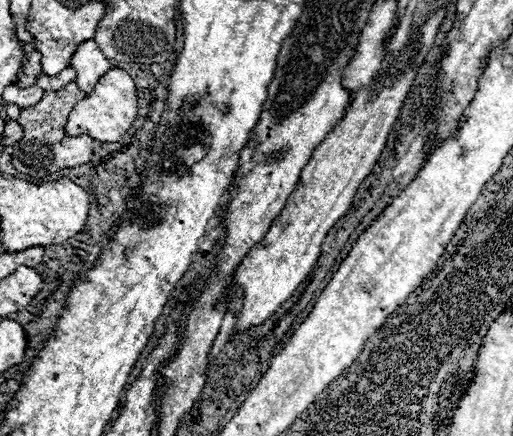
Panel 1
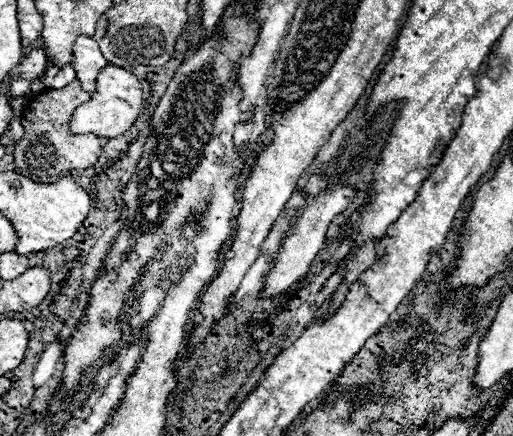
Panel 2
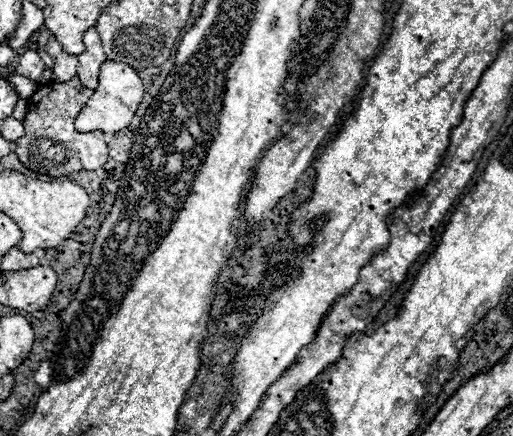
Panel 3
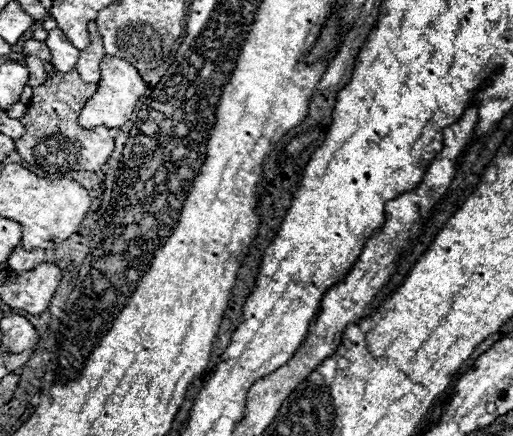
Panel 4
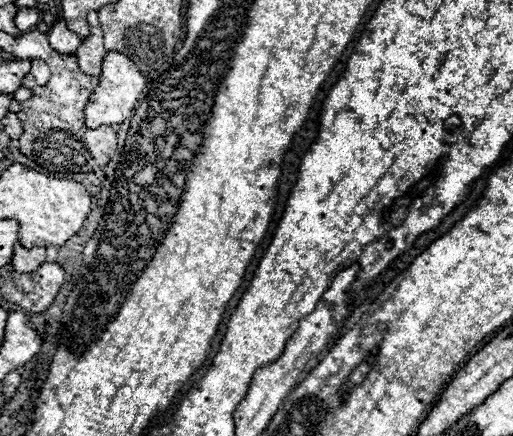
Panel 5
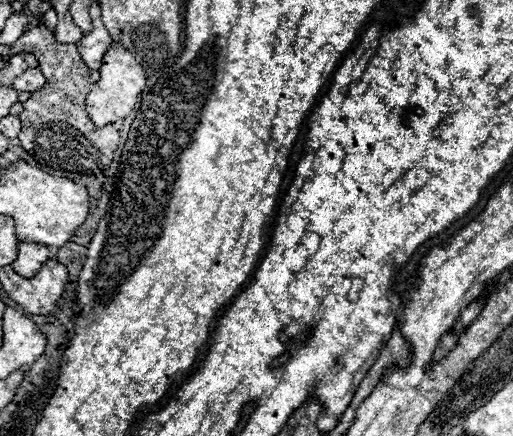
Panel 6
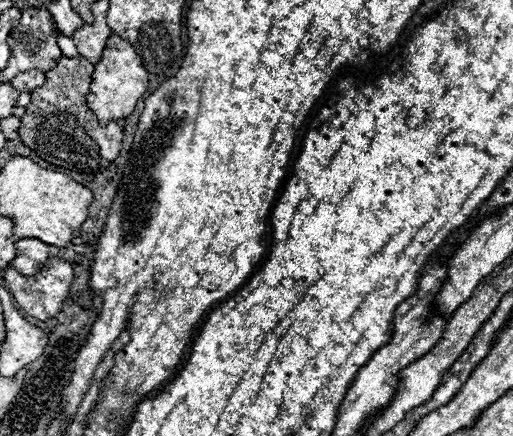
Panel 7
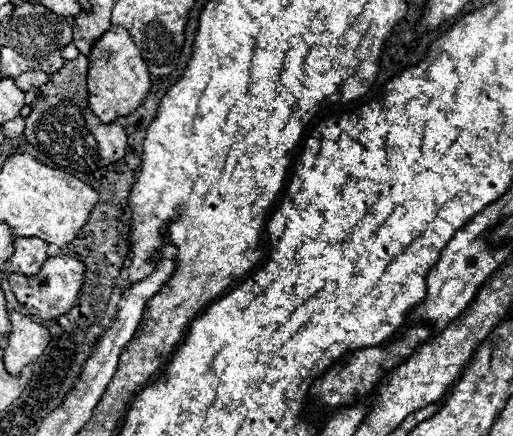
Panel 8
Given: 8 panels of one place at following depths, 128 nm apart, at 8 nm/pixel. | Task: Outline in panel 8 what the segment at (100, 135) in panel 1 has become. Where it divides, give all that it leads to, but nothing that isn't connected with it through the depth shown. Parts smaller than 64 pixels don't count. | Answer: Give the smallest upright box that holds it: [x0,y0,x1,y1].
[88,26,150,122]

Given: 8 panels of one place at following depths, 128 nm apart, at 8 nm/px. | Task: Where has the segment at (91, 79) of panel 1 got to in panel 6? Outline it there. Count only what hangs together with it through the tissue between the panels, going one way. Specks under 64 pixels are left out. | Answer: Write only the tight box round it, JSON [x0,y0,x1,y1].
[76,2,112,70]

